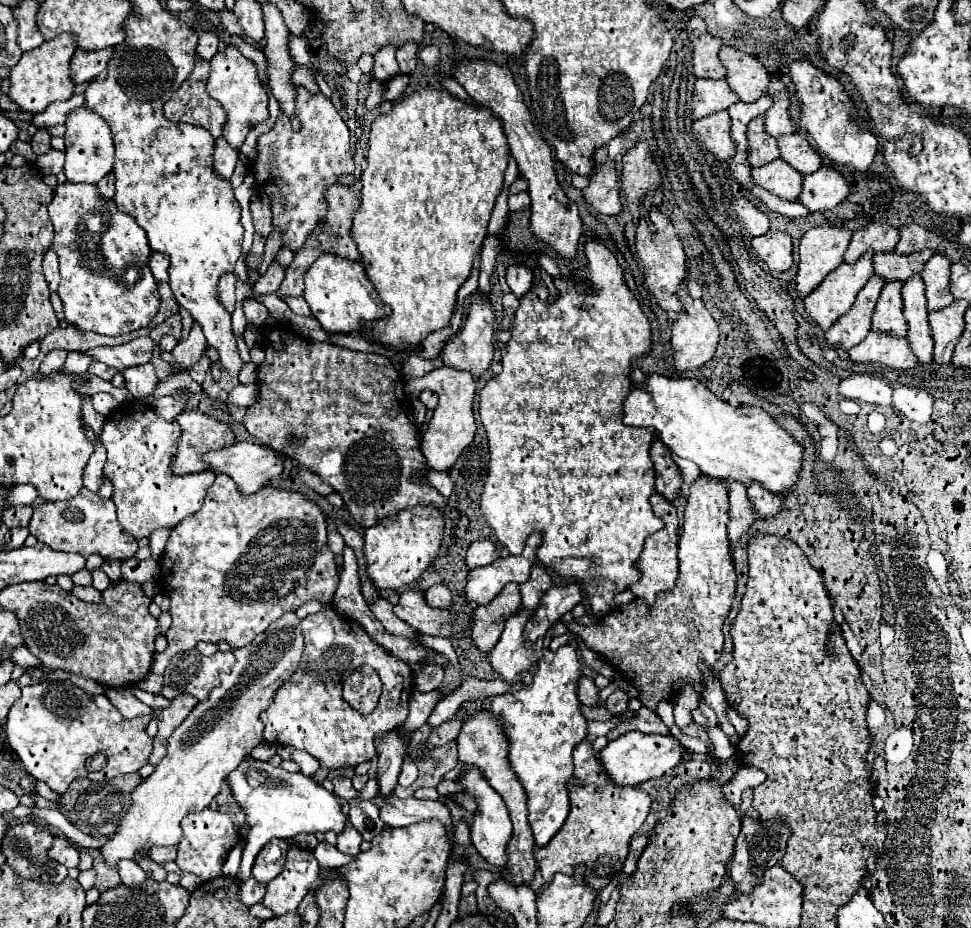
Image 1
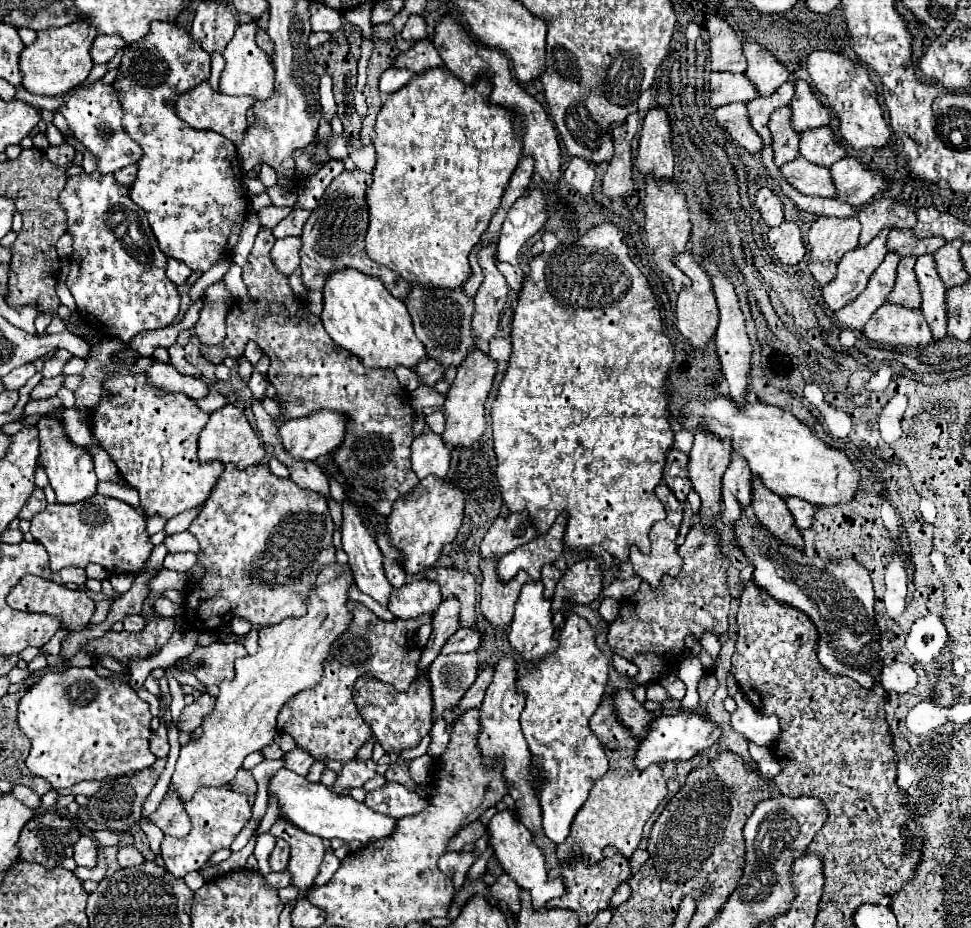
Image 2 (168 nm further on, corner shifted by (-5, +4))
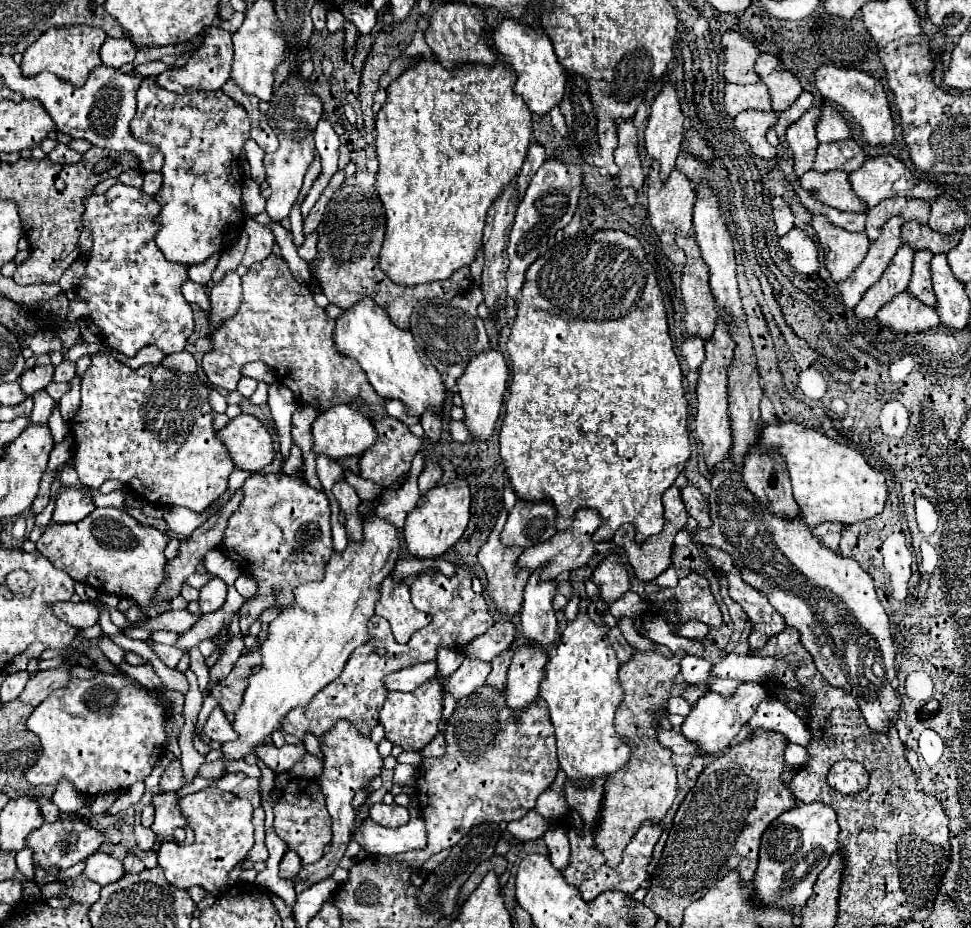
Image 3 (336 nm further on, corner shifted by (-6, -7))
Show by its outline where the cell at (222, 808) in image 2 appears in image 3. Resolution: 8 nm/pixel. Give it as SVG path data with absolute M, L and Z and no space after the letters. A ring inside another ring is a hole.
M212 785L202 791L180 797L180 811L184 811L184 817L192 825L194 843L162 843L158 851L158 863L164 869L166 879L176 889L190 889L192 885L200 885L206 891L218 895L218 889L232 885L228 873L236 863L246 857L246 853L254 845L252 803Z

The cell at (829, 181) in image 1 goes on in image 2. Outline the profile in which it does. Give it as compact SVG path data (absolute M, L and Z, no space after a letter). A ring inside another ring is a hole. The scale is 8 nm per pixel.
M843 158L831 166L837 198L861 206L889 188L889 178L881 170L863 166L857 158Z

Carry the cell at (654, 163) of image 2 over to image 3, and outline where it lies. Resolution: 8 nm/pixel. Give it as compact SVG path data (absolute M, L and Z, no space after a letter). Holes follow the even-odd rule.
M666 85L652 103L648 125L644 131L646 153L660 163L660 179L666 179L676 163L682 143L682 111L676 89Z

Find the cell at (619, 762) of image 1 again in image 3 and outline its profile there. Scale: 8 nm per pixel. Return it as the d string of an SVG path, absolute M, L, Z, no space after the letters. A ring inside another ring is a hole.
M740 683L732 697L722 697L714 691L708 691L690 711L690 715L682 723L682 735L700 747L702 755L716 755L724 751L738 731L746 725L746 721L754 715L758 703L766 699L766 691L760 683Z

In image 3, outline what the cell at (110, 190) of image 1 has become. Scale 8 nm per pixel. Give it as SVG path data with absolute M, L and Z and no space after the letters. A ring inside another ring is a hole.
M144 173L144 183L142 183L141 190L148 195L156 193L162 185L162 175L160 173Z

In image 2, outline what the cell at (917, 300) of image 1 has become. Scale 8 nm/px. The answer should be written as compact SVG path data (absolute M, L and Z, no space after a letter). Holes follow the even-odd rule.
M925 254L917 258L915 264L917 280L921 286L921 310L931 324L931 332L935 340L941 340L947 334L947 288L937 274L933 254Z

